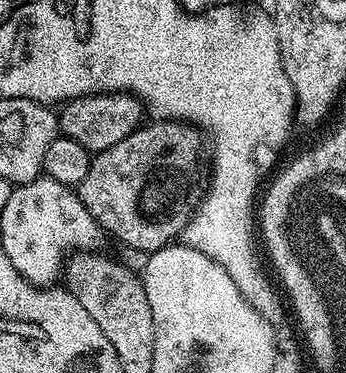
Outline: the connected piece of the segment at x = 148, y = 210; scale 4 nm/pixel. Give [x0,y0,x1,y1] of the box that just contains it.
[77,120,205,254]

